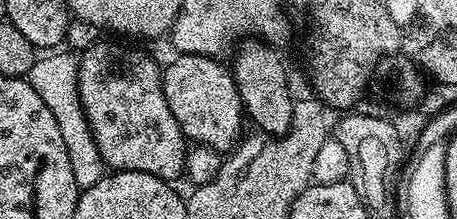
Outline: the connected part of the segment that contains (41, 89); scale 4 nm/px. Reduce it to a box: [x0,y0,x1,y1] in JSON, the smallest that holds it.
[26,50,104,188]

